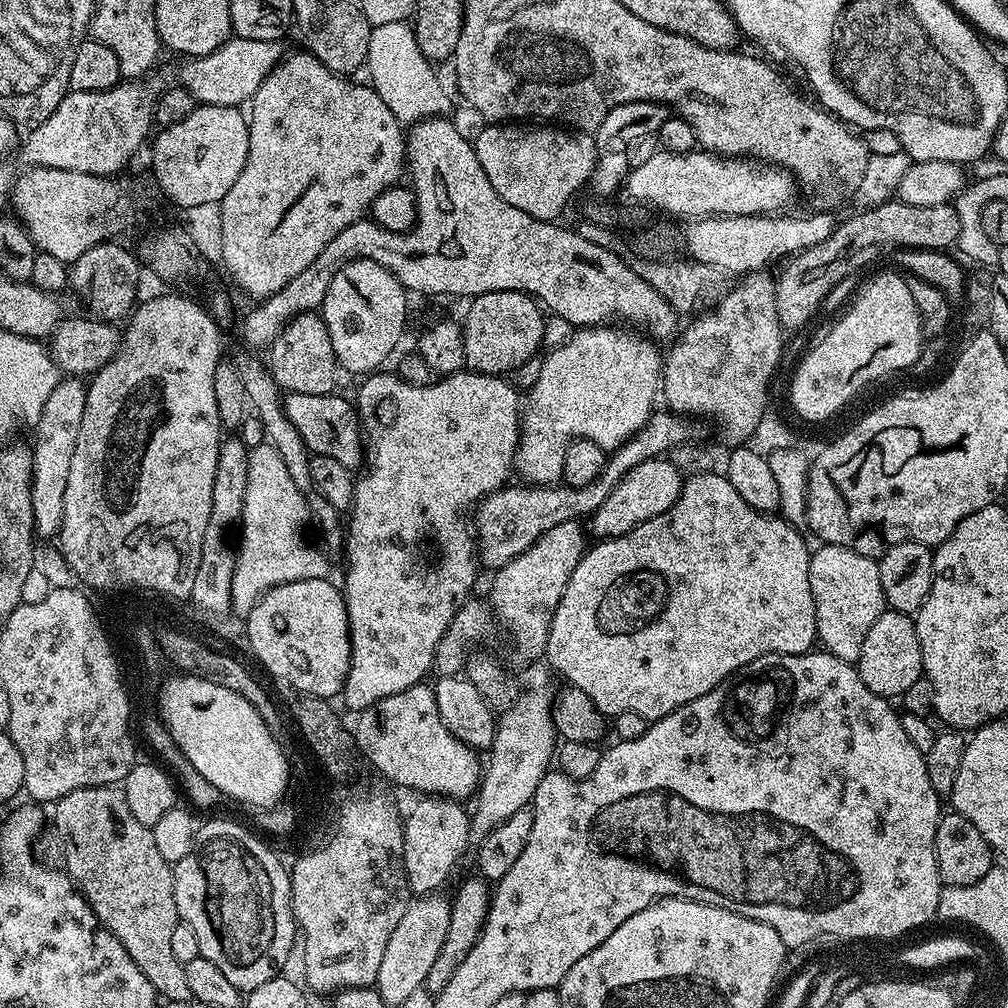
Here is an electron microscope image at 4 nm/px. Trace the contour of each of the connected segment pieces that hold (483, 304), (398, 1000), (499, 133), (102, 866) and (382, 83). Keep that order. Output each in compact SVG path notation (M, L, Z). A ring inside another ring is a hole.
M491 292L471 297L469 304L462 329L464 362L471 371L491 376L512 374L508 372L522 367L539 350L544 340L545 313L527 292Z
M424 894L409 903L402 922L394 926L394 934L390 934L390 942L386 942L386 954L382 954L374 985L388 1005L404 1004L416 991L421 991L430 966L434 966L438 958L438 950L442 950L442 942L446 942L451 909L449 897L444 894Z
M488 124L473 141L482 170L499 196L515 209L523 210L539 220L555 221L572 196L591 181L597 160L596 139L591 133L571 130L560 126L538 124Z
M90 786L82 790L70 790L70 794L55 801L55 808L56 832L64 843L63 867L94 910L98 922L106 930L110 930L110 934L114 934L114 938L118 938L122 946L126 946L126 954L130 954L138 970L146 974L157 997L165 1001L193 999L190 986L186 986L184 964L176 957L176 948L172 945L172 939L176 936L176 924L178 925L172 885L173 865L158 854L152 829L142 826L142 822L138 822L138 818L130 814L123 787Z
M382 22L373 27L366 61L367 79L401 125L411 126L430 116L447 113L448 92L432 68L435 68L433 61L427 60L422 50L418 50L416 29L411 23Z

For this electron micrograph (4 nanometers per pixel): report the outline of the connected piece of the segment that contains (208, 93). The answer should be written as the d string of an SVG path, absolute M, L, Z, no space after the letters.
M236 36L210 54L185 59L181 63L184 65L180 68L179 83L200 104L240 108L243 100L244 103L251 101L258 86L262 86L265 78L275 72L277 64L286 55L284 46L279 40L255 40Z

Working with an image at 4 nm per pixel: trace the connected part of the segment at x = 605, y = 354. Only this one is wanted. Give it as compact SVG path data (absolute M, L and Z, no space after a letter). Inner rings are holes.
M593 326L590 328L581 328L573 331L573 336L565 344L560 344L544 361L540 364L540 373L536 376L536 381L532 384L528 396L526 392L526 403L522 408L522 423L520 425L520 445L516 448L516 462L514 465L515 475L521 476L521 481L527 482L532 486L552 486L563 477L564 459L566 450L575 442L575 440L593 440L598 442L605 450L615 450L621 448L635 432L642 430L648 425L652 418L654 409L658 404L658 393L662 388L662 352L659 352L657 341L641 334L636 330L625 330L620 326Z

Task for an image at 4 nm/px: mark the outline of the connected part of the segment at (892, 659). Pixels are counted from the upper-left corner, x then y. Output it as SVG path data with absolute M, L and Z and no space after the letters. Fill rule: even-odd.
M886 610L882 613L866 633L866 642L862 642L862 654L856 659L855 665L862 682L866 682L874 694L885 698L902 698L906 690L910 690L910 686L914 686L914 682L924 676L915 619L907 612Z

